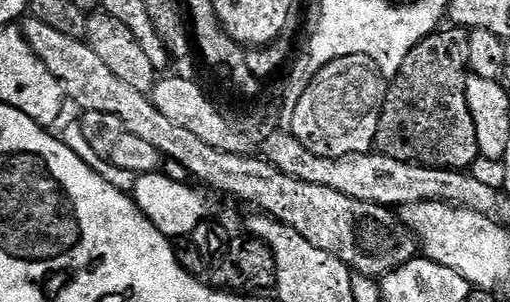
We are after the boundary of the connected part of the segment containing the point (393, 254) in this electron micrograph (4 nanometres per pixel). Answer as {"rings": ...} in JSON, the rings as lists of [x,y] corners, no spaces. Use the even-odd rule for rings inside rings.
{"rings":[[[28,16],[22,22],[21,28],[29,47],[33,47],[37,59],[41,59],[41,63],[45,63],[45,67],[49,67],[51,74],[62,83],[66,100],[70,104],[72,101],[73,104],[80,105],[83,111],[98,113],[104,118],[116,117],[123,124],[120,126],[126,132],[138,135],[140,139],[145,139],[145,143],[157,147],[157,151],[164,158],[181,163],[196,182],[204,181],[199,183],[256,205],[259,208],[256,210],[275,218],[283,225],[293,227],[293,231],[305,235],[305,239],[309,239],[313,247],[321,247],[321,251],[329,251],[329,255],[341,259],[341,263],[345,263],[348,269],[356,274],[381,279],[385,274],[392,273],[398,265],[409,263],[417,256],[417,238],[412,233],[411,226],[399,220],[394,208],[377,203],[365,203],[361,199],[341,195],[341,191],[333,191],[329,187],[317,187],[317,183],[305,183],[301,179],[293,179],[259,155],[251,157],[252,155],[230,153],[221,151],[217,147],[209,147],[209,143],[205,143],[205,139],[197,139],[193,131],[180,127],[179,124],[173,123],[173,119],[161,115],[161,111],[157,111],[148,94],[137,91],[137,87],[129,87],[129,83],[117,79],[117,75],[113,75],[113,71],[105,67],[105,62],[90,49],[86,40],[65,35],[54,27],[45,27],[41,19],[32,16]]]}

